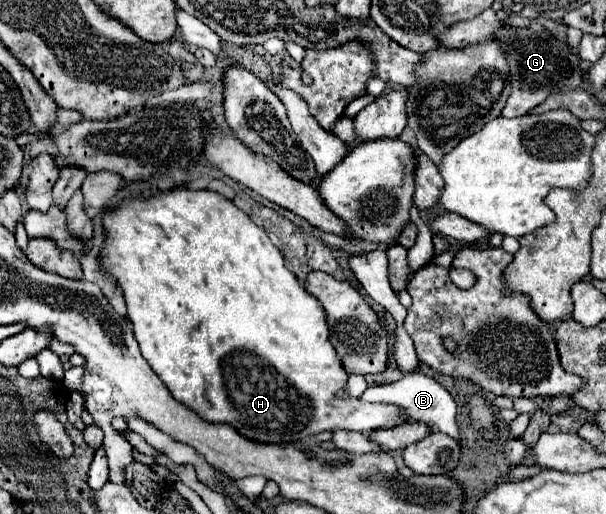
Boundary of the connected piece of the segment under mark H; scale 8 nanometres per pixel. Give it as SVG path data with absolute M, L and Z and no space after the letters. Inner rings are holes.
M175 188L175 190L171 190L171 192L161 192L161 194L155 196L155 198L135 198L123 202L117 210L105 214L105 222L103 222L103 224L105 224L105 246L103 246L103 250L101 250L101 268L103 268L105 274L113 276L113 278L117 280L117 284L123 288L123 296L125 296L125 302L127 302L127 312L129 312L129 318L131 318L131 322L133 322L133 332L135 332L135 340L139 342L141 354L143 354L143 358L149 362L149 366L153 368L153 372L157 372L157 376L165 382L165 386L169 388L169 392L173 392L173 398L179 400L181 404L189 406L199 418L203 418L205 422L213 422L213 424L229 424L229 426L233 426L243 438L253 440L253 442L259 442L259 444L291 444L291 442L301 442L301 440L305 440L305 438L317 434L317 432L325 432L325 430L333 432L333 430L343 430L343 428L345 428L345 430L357 430L357 432L363 430L363 434L365 434L365 432L375 430L375 428L393 428L393 426L401 424L401 412L397 412L397 408L389 408L389 404L385 403L372 404L369 402L361 402L361 400L357 400L357 398L351 398L351 396L345 392L345 388L347 388L347 378L349 378L349 376L347 376L347 372L343 370L341 360L339 360L339 356L337 356L333 344L329 342L329 330L327 330L323 306L321 306L319 300L317 300L315 296L311 296L311 294L299 284L299 280L285 268L283 256L281 256L281 252L275 248L275 244L271 242L271 238L267 236L267 232L265 232L263 228L259 228L259 226L257 226L243 210L239 210L233 202L229 202L227 198L223 198L223 196L219 196L217 192L211 192L211 190Z

